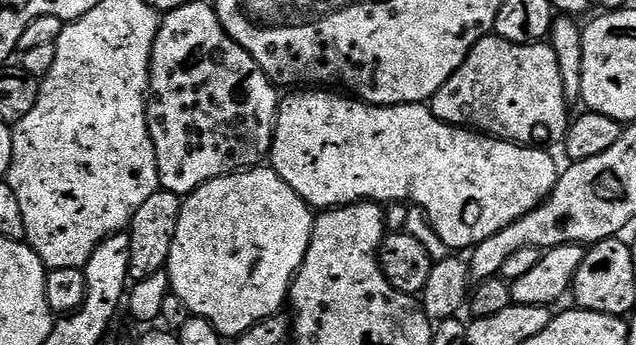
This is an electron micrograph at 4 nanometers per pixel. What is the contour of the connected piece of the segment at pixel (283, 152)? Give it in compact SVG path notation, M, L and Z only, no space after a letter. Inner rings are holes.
M293 91L289 98L282 100L277 108L277 121L273 127L273 145L269 148L268 160L271 162L272 169L277 172L283 180L285 180L293 190L302 197L314 210L324 211L332 209L338 205L354 205L357 201L372 201L374 203L386 203L385 201L407 201L412 202L414 206L420 206L422 211L428 217L430 227L433 228L439 235L439 239L446 244L450 251L461 251L457 249L465 249L464 251L472 250L474 245L483 243L483 239L491 239L491 235L495 235L495 231L503 231L503 227L507 227L511 223L515 223L523 215L527 215L535 207L539 207L551 195L551 191L555 187L559 176L559 165L553 162L552 152L546 151L541 147L530 147L528 145L519 145L516 141L498 141L496 137L490 137L486 134L476 132L472 129L463 129L456 125L445 125L438 121L433 115L433 110L428 104L422 103L419 105L367 105L360 99L354 99L349 95L342 95L337 91Z

